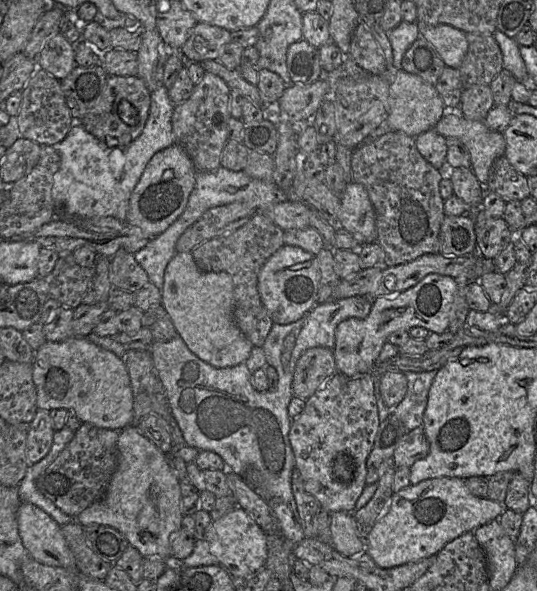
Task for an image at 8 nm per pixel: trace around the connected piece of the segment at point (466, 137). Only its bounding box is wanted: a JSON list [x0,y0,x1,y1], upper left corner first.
[433,110,505,187]

